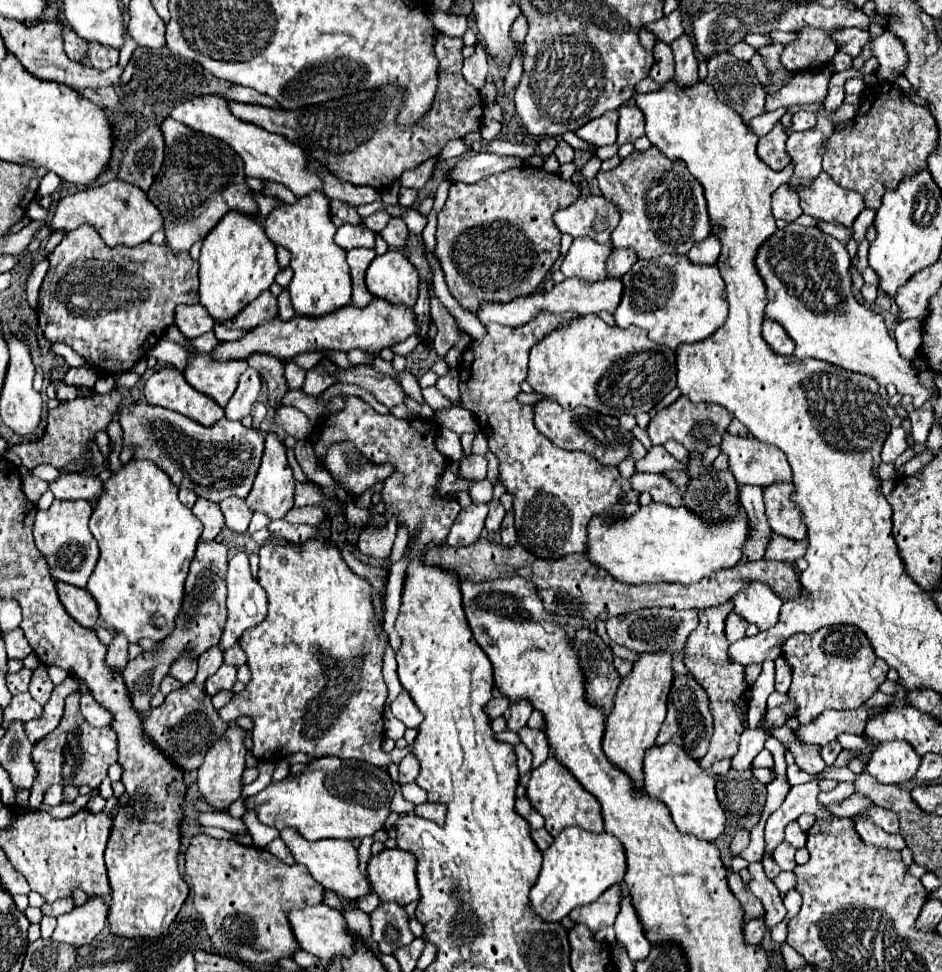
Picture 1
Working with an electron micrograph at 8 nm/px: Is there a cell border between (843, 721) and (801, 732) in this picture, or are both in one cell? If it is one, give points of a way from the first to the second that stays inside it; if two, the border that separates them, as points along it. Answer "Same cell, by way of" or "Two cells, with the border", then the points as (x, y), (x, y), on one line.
Same cell, by way of (822, 729)

